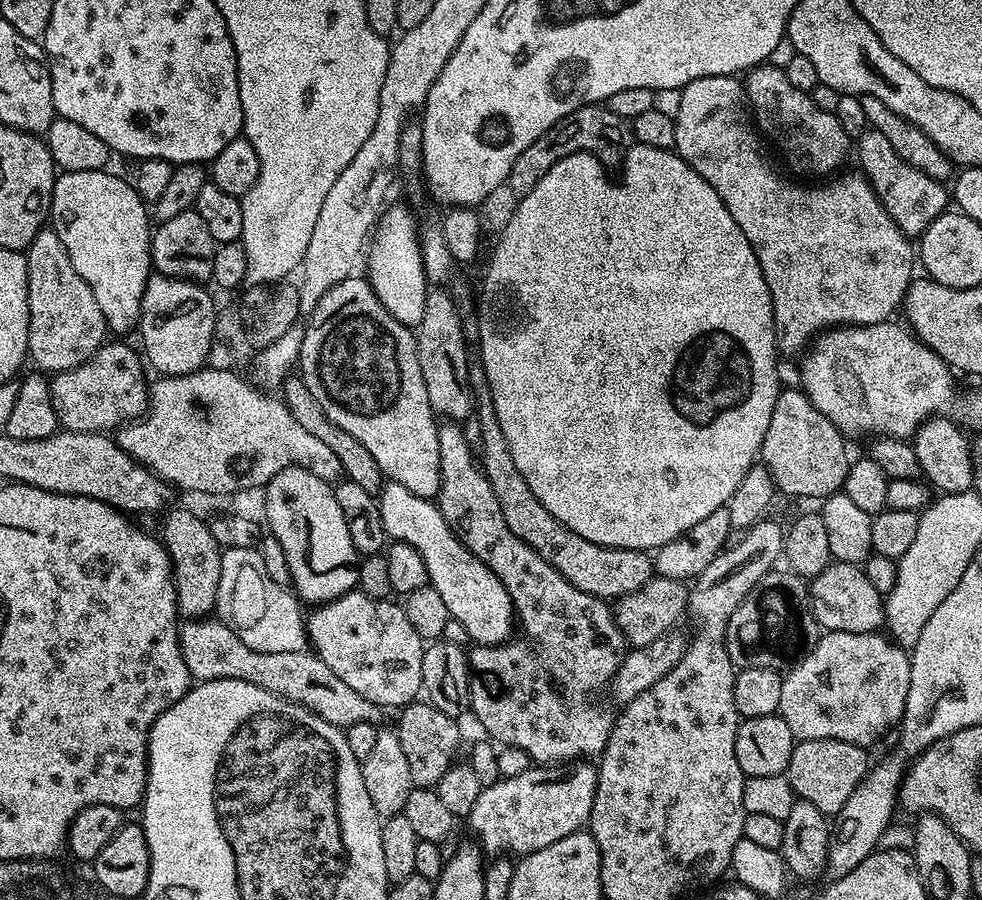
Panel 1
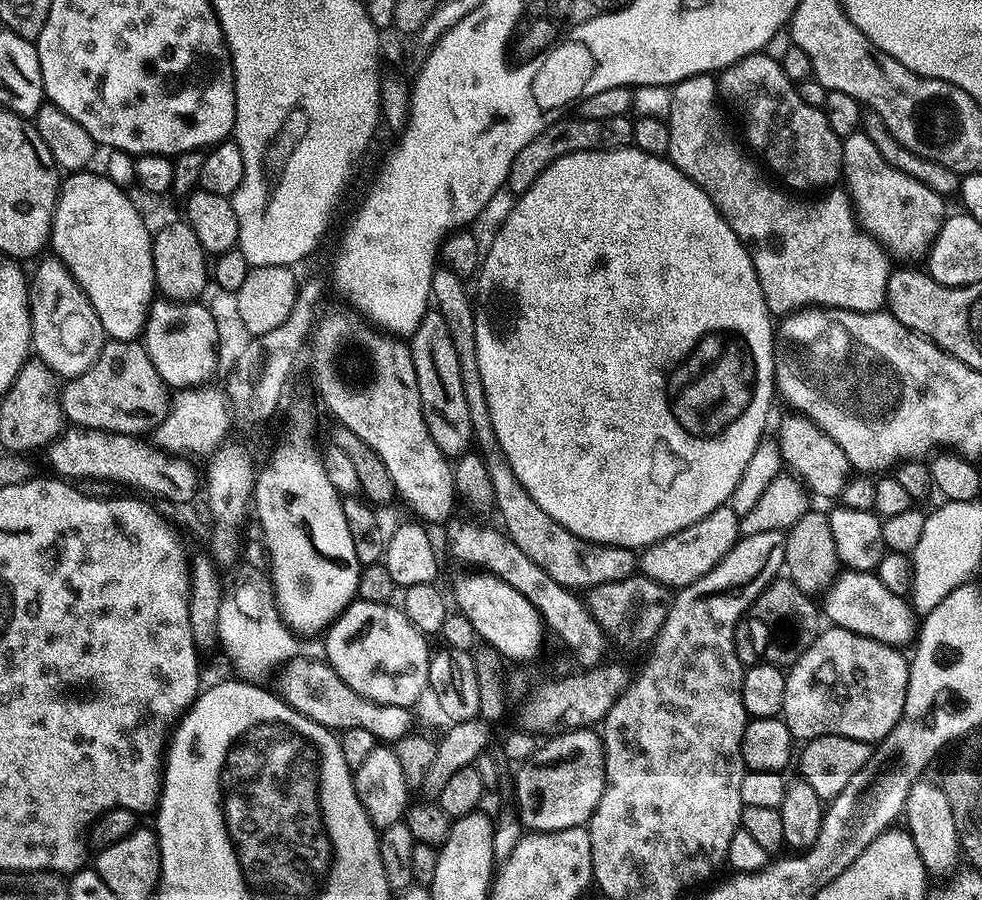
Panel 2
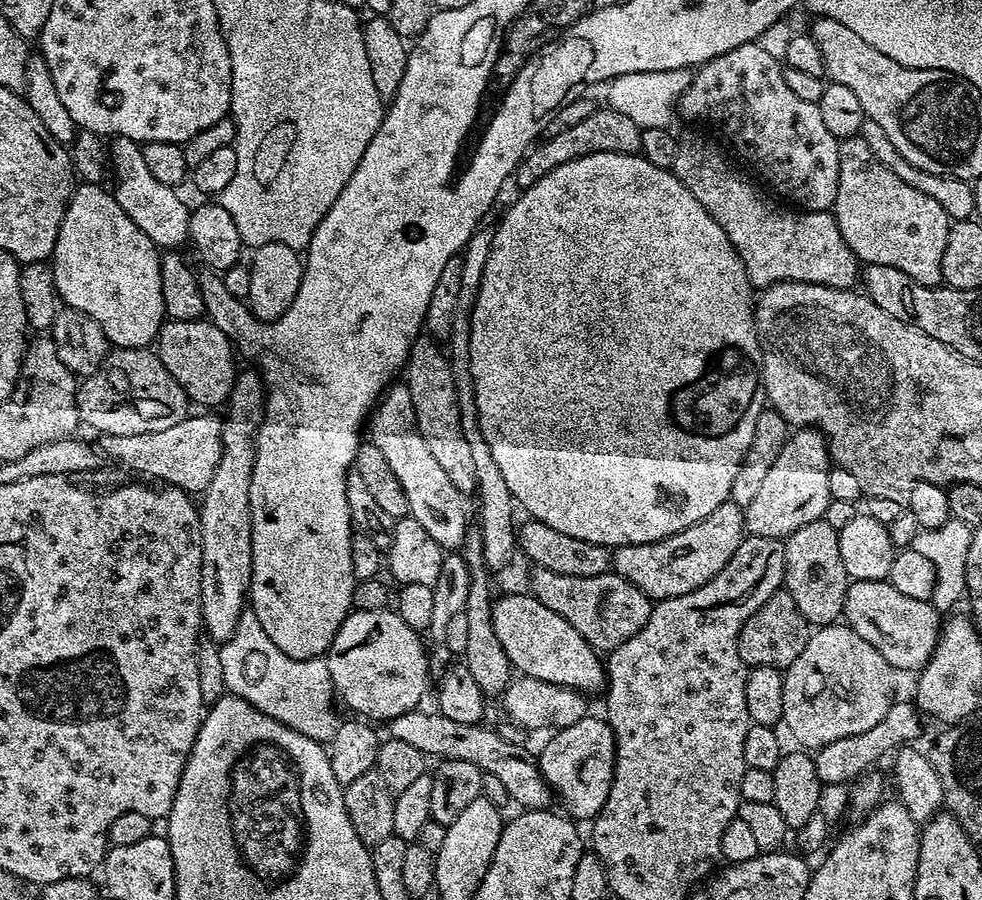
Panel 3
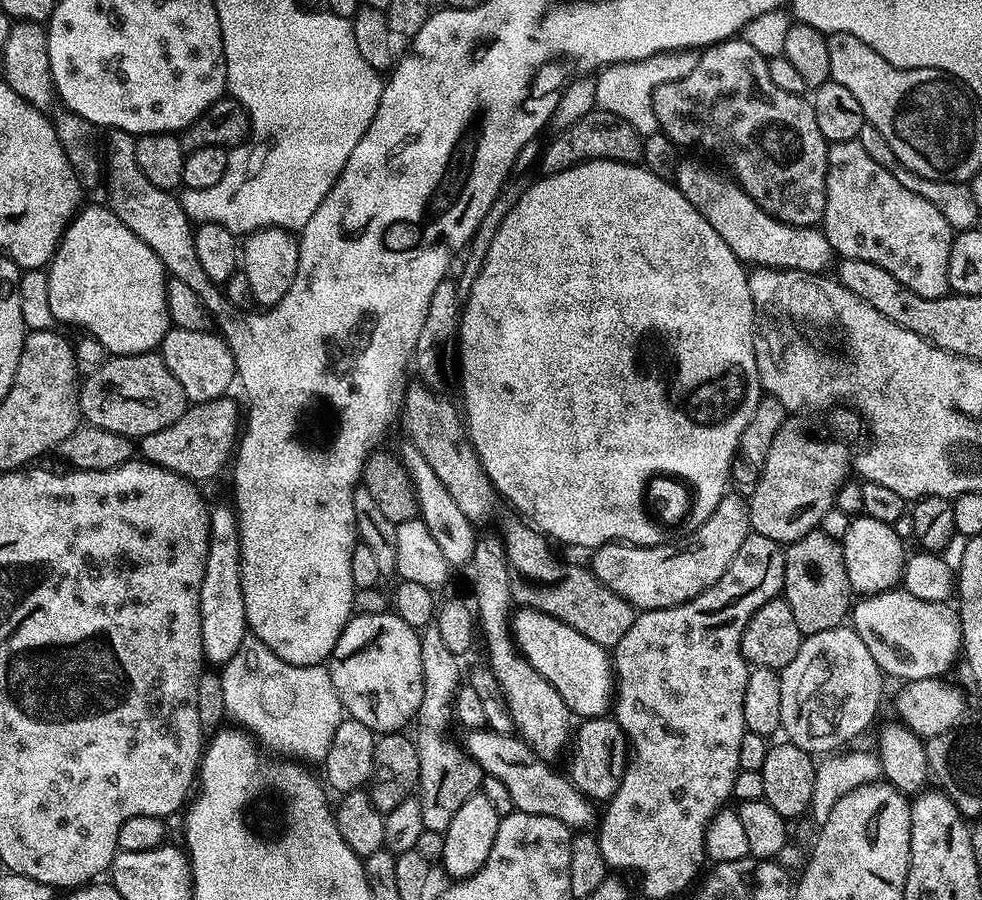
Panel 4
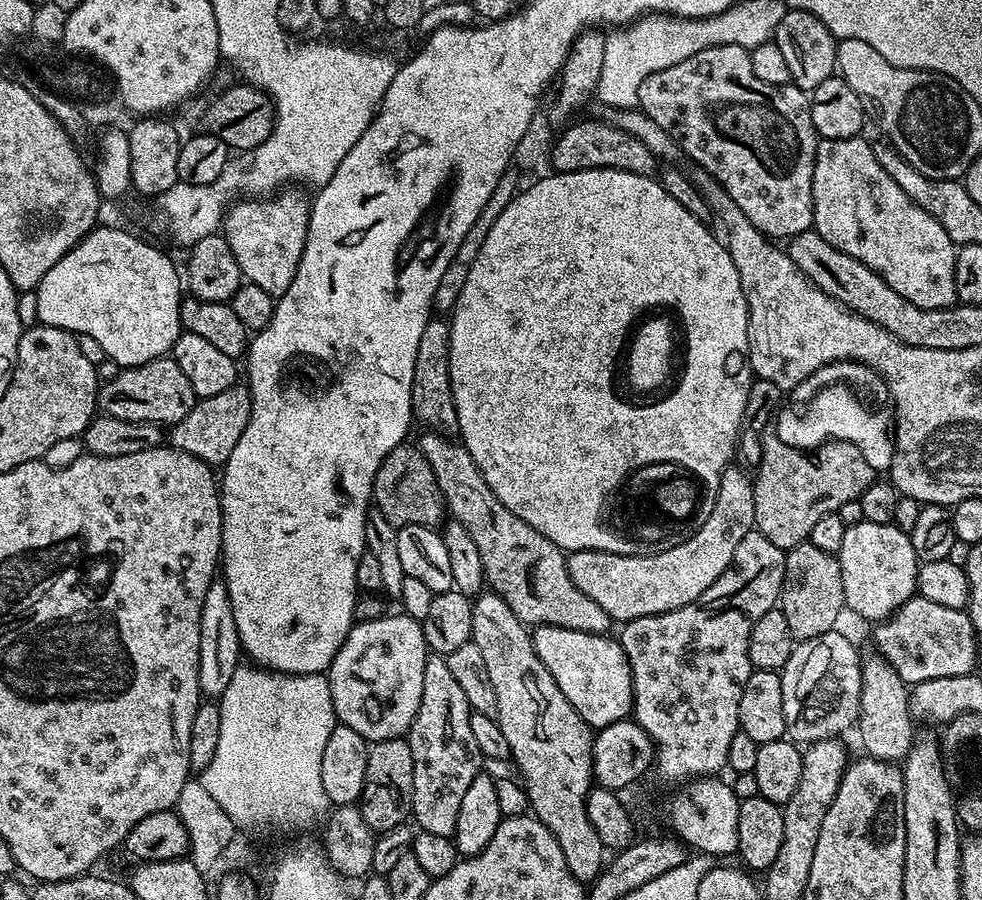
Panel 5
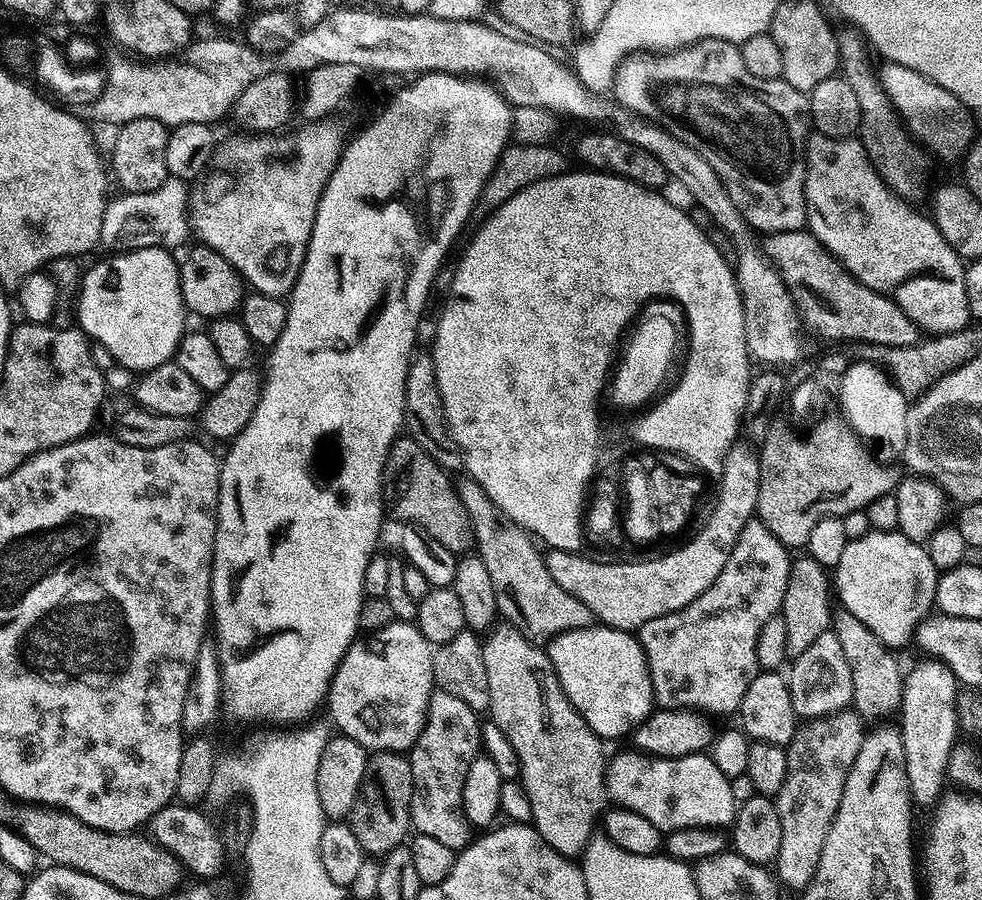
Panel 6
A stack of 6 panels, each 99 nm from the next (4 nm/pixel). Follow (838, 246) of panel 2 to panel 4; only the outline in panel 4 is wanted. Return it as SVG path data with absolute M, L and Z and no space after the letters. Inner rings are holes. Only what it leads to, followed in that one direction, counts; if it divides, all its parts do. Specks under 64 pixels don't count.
M688 158L681 159L676 167L674 183L679 192L684 195L686 202L714 226L718 238L734 250L737 258L748 266L761 266L764 268L797 268L803 272L823 273L824 268L834 253L830 242L825 238L819 227L795 228L775 220L758 202L750 198L736 183L735 179L723 176L704 164L695 164Z

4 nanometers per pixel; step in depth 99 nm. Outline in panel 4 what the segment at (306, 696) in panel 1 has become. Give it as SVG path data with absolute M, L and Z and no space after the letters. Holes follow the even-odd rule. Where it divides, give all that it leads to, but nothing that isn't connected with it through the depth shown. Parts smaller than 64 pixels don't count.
M486 727L469 731L465 736L468 737L463 737L462 743L480 767L481 773L498 778L498 782L505 784L506 791L514 802L515 811L558 818L567 828L573 830L588 830L592 823L592 827L597 823L597 805L579 792L565 773L563 776L562 773L555 772L549 761L536 755L536 751L525 740L520 739L519 735L496 733Z

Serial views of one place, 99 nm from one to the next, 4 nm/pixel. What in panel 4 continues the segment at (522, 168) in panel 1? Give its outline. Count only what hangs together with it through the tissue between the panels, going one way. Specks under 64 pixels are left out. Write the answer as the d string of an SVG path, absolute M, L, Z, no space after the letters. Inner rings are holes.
M593 110L568 129L557 131L542 150L543 171L551 174L585 164L588 160L613 160L619 164L640 164L644 159L644 137L618 114Z

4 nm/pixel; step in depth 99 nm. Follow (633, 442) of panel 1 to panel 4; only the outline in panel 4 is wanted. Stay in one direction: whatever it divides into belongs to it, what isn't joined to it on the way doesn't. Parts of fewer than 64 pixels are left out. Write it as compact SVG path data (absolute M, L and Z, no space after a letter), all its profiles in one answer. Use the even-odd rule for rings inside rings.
M588 160L585 164L576 164L573 168L544 174L536 178L522 198L515 203L514 210L506 215L506 218L503 219L502 224L499 226L498 232L494 235L494 240L486 252L481 272L473 284L473 288L469 290L466 299L463 301L460 313L458 380L460 376L460 388L464 391L464 408L462 404L462 412L466 417L468 438L471 440L474 450L478 454L478 458L482 462L482 466L486 470L490 482L495 486L497 493L503 499L505 496L517 508L513 509L525 521L531 522L539 531L553 541L561 540L564 544L573 544L576 548L588 548L587 550L595 550L602 547L603 544L611 544L613 542L633 544L634 546L654 546L655 544L660 544L660 532L656 532L656 528L652 528L652 524L648 524L648 520L644 520L644 512L640 512L640 484L644 484L644 476L648 476L648 472L656 472L656 468L668 468L668 472L684 472L684 476L692 476L692 480L696 480L696 488L700 488L696 522L697 524L704 524L706 518L710 518L710 514L714 514L718 502L722 502L722 498L729 491L732 459L736 453L736 447L740 445L742 430L746 430L746 422L750 422L750 418L754 418L754 410L758 407L758 402L762 395L760 375L758 374L756 355L754 354L754 342L752 341L754 335L754 313L752 311L752 295L748 285L748 274L749 269L737 258L734 250L730 250L730 246L726 246L726 242L722 242L722 238L718 238L718 233L714 230L714 226L710 226L710 222L706 222L706 218L702 218L702 214L698 214L698 210L694 210L694 206L690 206L690 202L686 202L686 198L676 188L675 183L672 180L663 180L661 176L655 176L653 172L648 171L647 168L640 164L619 164L613 160ZM648 339L652 341L653 345L658 346L661 353L672 352L674 354L676 367L671 373L671 376L673 376L669 384L666 378L667 375L655 376L654 374L646 374L644 372L644 364L636 364L634 362L634 346L643 346Z

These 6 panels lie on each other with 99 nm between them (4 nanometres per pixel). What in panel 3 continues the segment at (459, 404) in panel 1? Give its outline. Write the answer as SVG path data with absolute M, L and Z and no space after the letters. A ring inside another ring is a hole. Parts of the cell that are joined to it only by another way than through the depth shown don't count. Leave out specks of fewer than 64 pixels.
M432 338L415 340L406 361L407 372L406 383L410 390L410 398L414 402L416 425L426 442L426 447L442 465L442 470L446 470L446 474L450 474L450 482L454 482L454 486L458 486L460 492L475 493L477 485L473 455L469 443L462 434L462 422L459 420L458 402L455 400L450 364L441 345Z

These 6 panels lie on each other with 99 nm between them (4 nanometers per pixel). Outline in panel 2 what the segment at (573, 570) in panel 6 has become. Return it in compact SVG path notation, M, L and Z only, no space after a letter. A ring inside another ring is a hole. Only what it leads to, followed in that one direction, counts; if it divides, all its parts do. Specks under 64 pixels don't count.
M727 506L715 508L706 514L706 518L694 522L694 526L686 526L678 530L678 534L670 534L670 538L662 538L643 549L638 556L639 571L669 590L679 590L698 582L698 578L710 574L710 570L730 554L740 539L740 517Z

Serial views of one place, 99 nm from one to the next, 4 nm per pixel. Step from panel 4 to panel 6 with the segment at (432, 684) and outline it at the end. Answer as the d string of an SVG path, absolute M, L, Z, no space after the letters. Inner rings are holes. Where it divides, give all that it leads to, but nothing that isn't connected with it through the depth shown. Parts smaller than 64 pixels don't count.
M437 687L430 694L424 715L424 729L412 743L408 761L412 767L412 828L426 838L435 838L459 853L470 843L470 825L464 817L462 786L466 786L466 770L481 755L481 717L460 698Z

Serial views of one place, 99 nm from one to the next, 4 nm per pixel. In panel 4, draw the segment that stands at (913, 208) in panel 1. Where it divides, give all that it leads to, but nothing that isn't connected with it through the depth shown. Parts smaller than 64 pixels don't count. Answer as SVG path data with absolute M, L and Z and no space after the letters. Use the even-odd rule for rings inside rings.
M859 139L829 143L828 173L826 174L826 210L822 221L822 231L830 242L833 253L846 260L869 260L874 266L882 266L886 274L894 274L902 286L922 294L922 298L942 298L949 295L948 267L950 266L950 246L954 230L942 218L942 213L926 198L906 190L890 170L878 166L866 150L862 150Z

